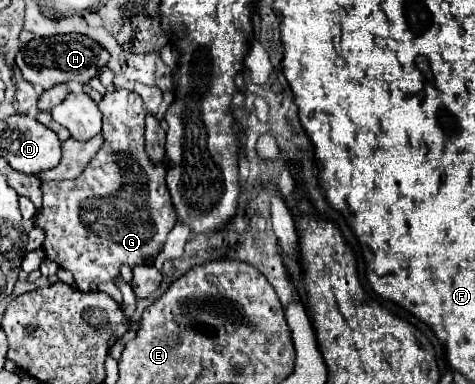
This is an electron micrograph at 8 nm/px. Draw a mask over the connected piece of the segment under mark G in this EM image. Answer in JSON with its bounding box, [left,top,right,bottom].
[34,91,178,291]

